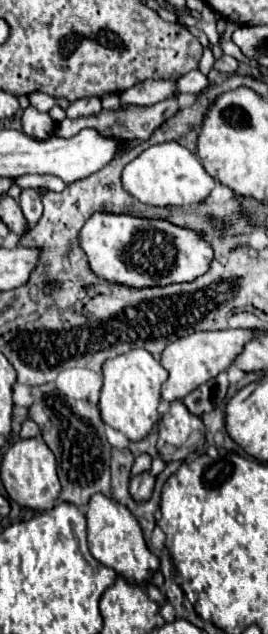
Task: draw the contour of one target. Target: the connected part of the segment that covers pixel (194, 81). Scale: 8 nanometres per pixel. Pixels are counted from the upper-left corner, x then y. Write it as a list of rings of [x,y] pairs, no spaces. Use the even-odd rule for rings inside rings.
[[[194,69],[194,71],[186,73],[184,77],[180,77],[176,81],[176,95],[180,95],[180,93],[194,93],[194,95],[198,95],[204,87],[208,87],[208,77],[202,75],[198,69]]]

